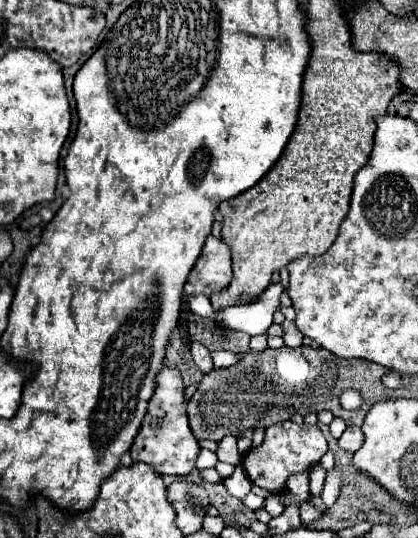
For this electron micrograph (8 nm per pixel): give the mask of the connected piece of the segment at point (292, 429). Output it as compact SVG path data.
M287 420L283 424L271 426L265 430L265 440L259 448L249 450L243 456L243 468L251 482L263 490L269 490L273 494L279 494L287 488L287 478L309 470L313 464L321 460L321 456L327 452L327 442L319 430L319 426L297 426L293 420Z

